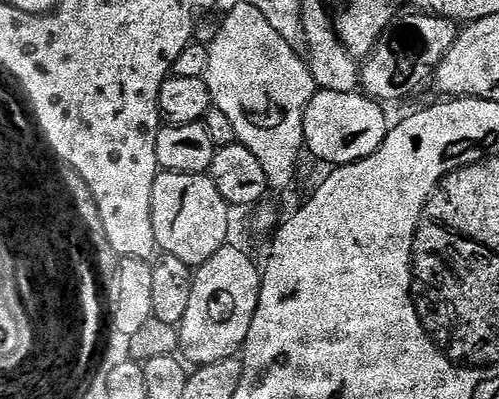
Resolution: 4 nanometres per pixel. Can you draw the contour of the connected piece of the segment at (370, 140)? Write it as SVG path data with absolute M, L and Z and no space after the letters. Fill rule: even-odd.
M320 90L307 103L307 111L303 115L303 135L305 136L305 149L313 152L321 161L326 161L329 167L350 165L356 161L367 159L383 143L383 139L391 128L391 121L385 118L386 106L380 101L366 97L364 92L344 94L340 91Z

